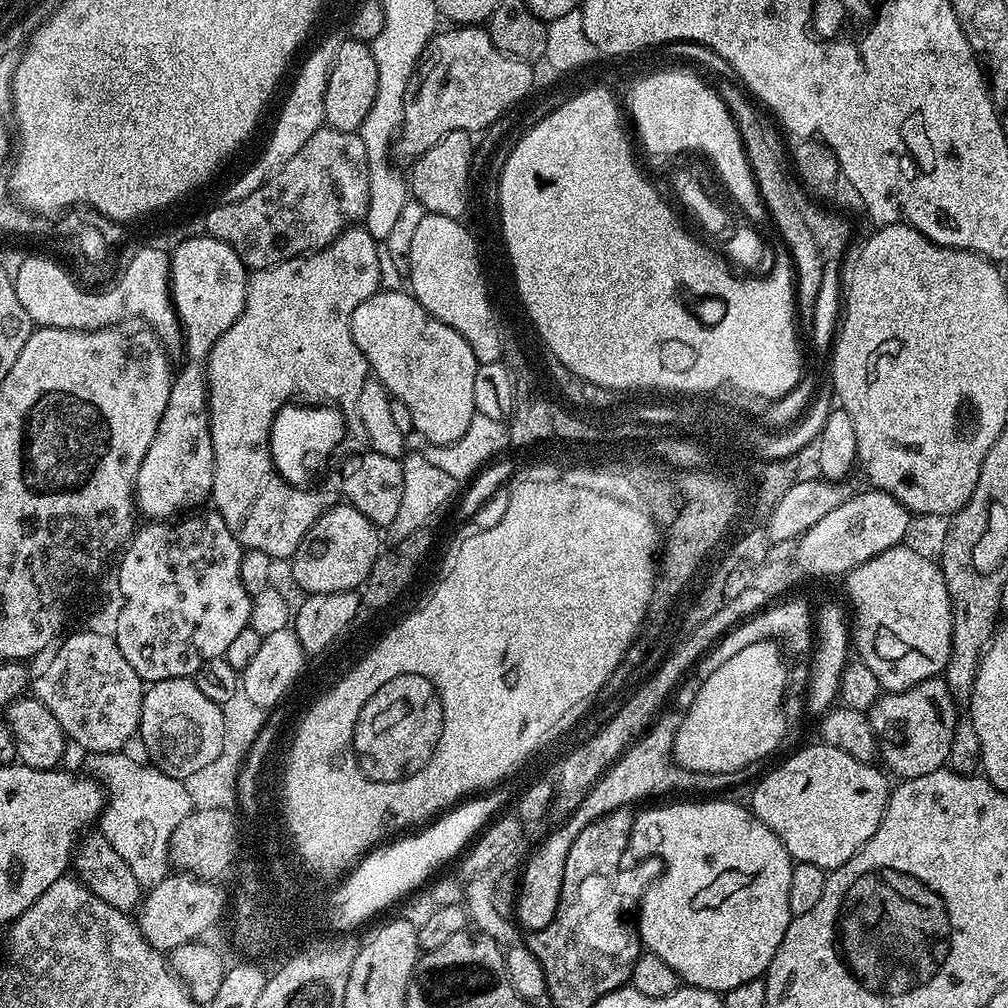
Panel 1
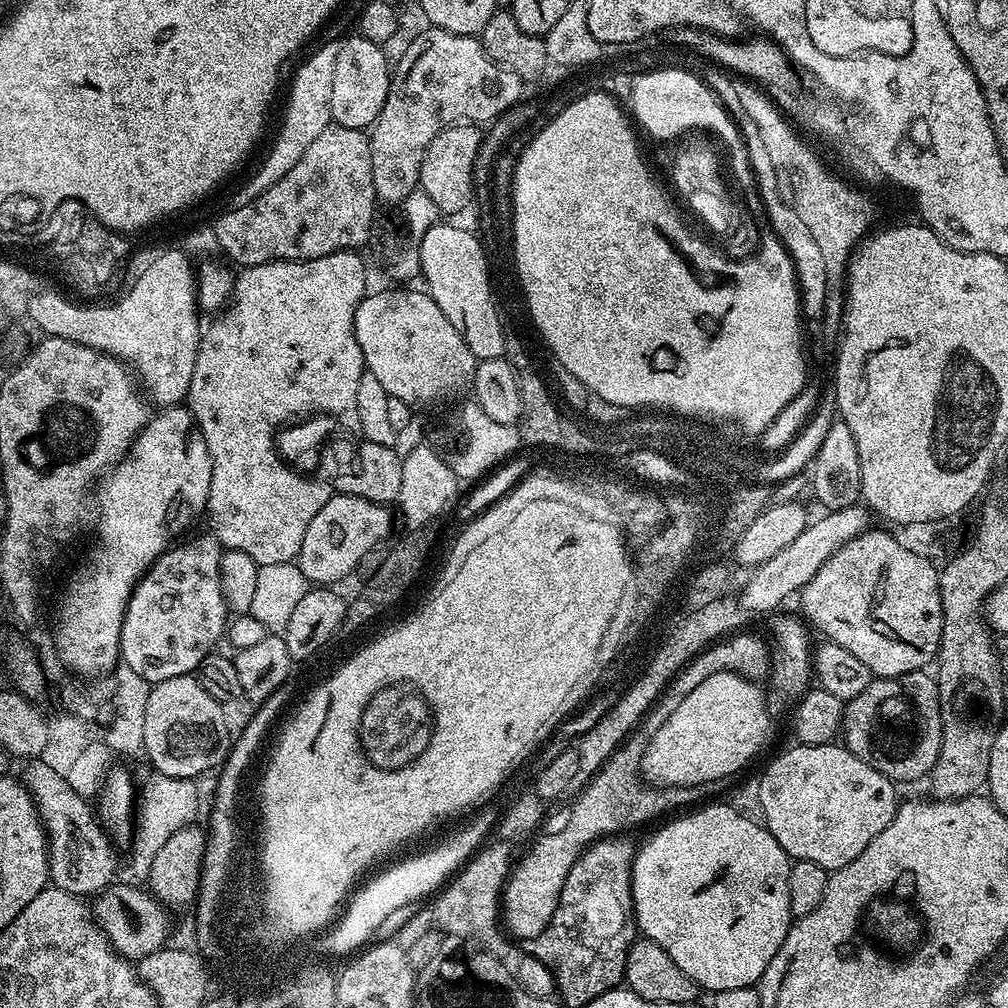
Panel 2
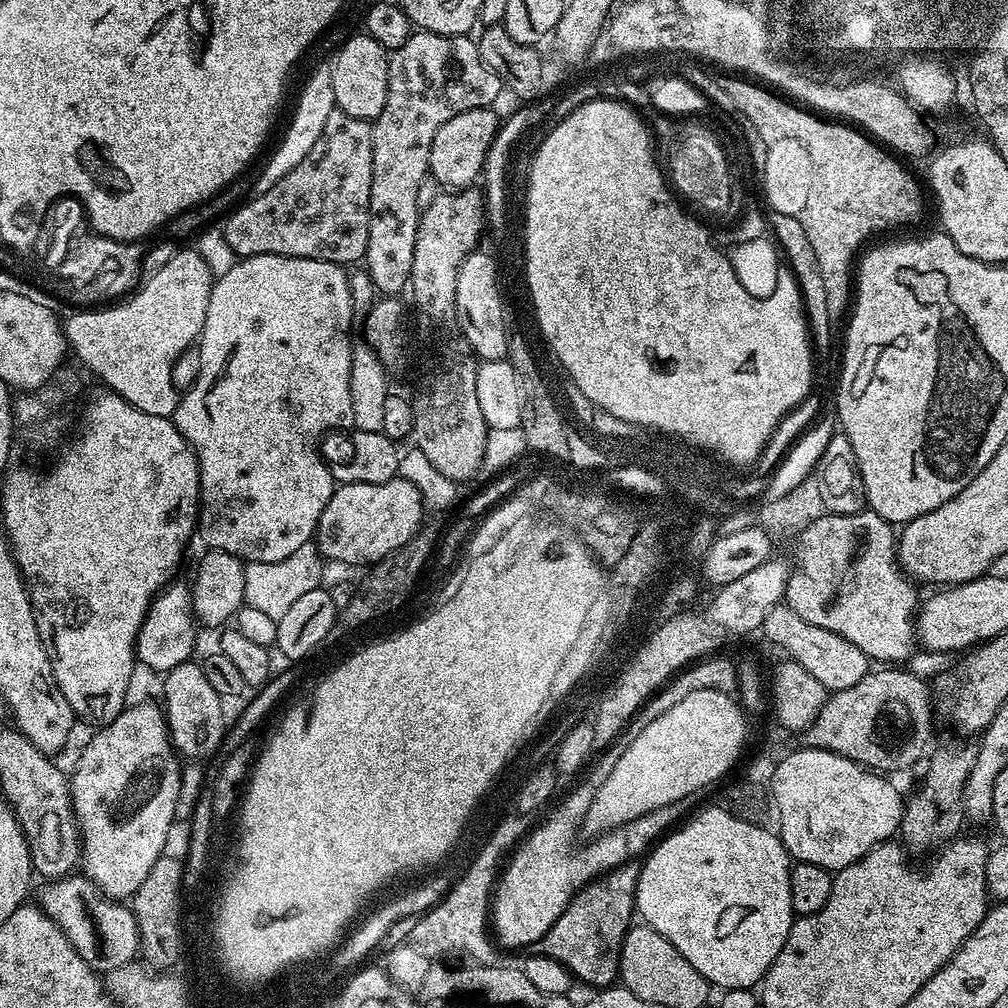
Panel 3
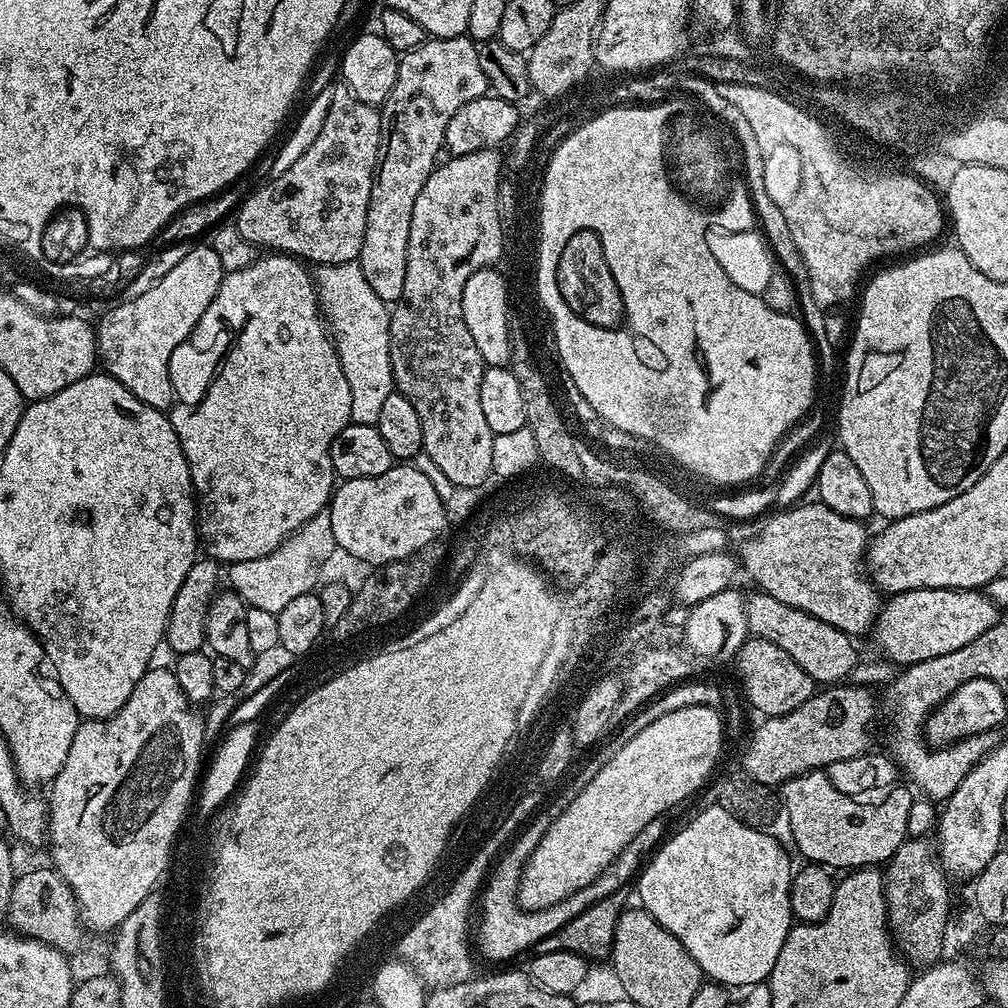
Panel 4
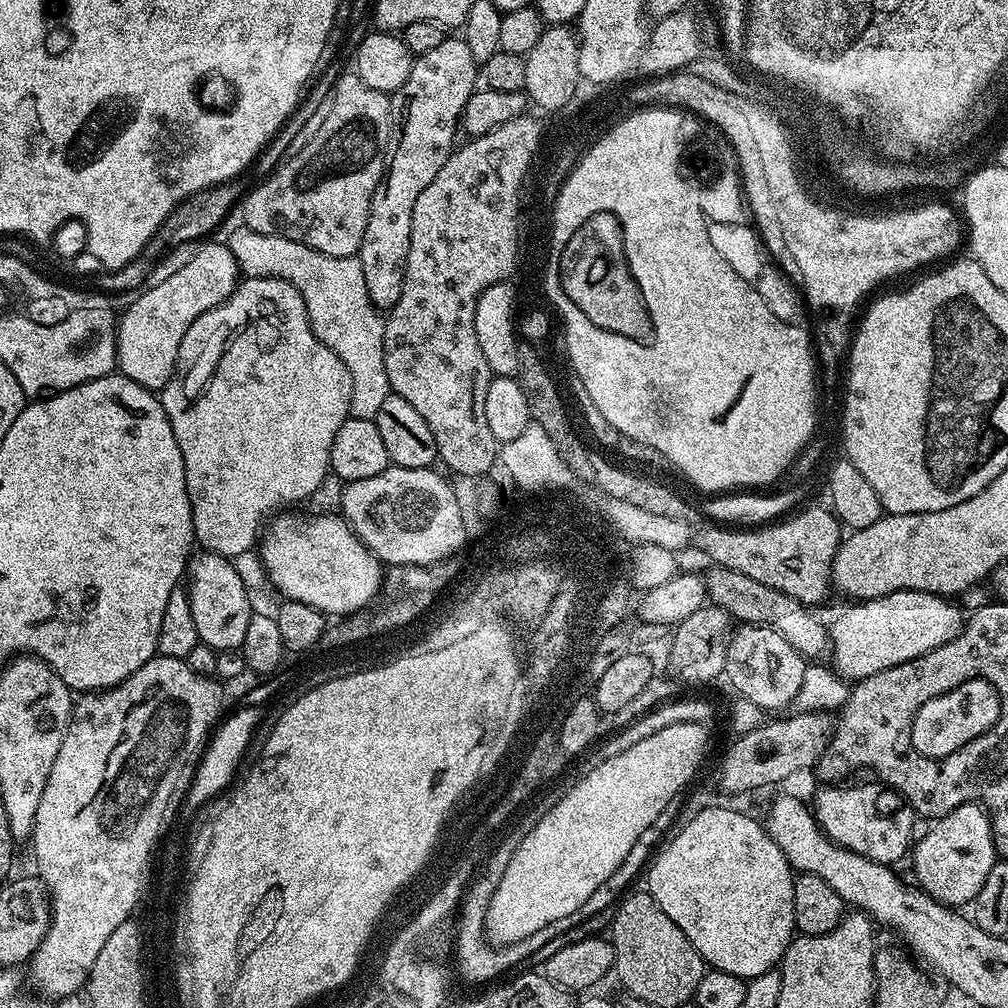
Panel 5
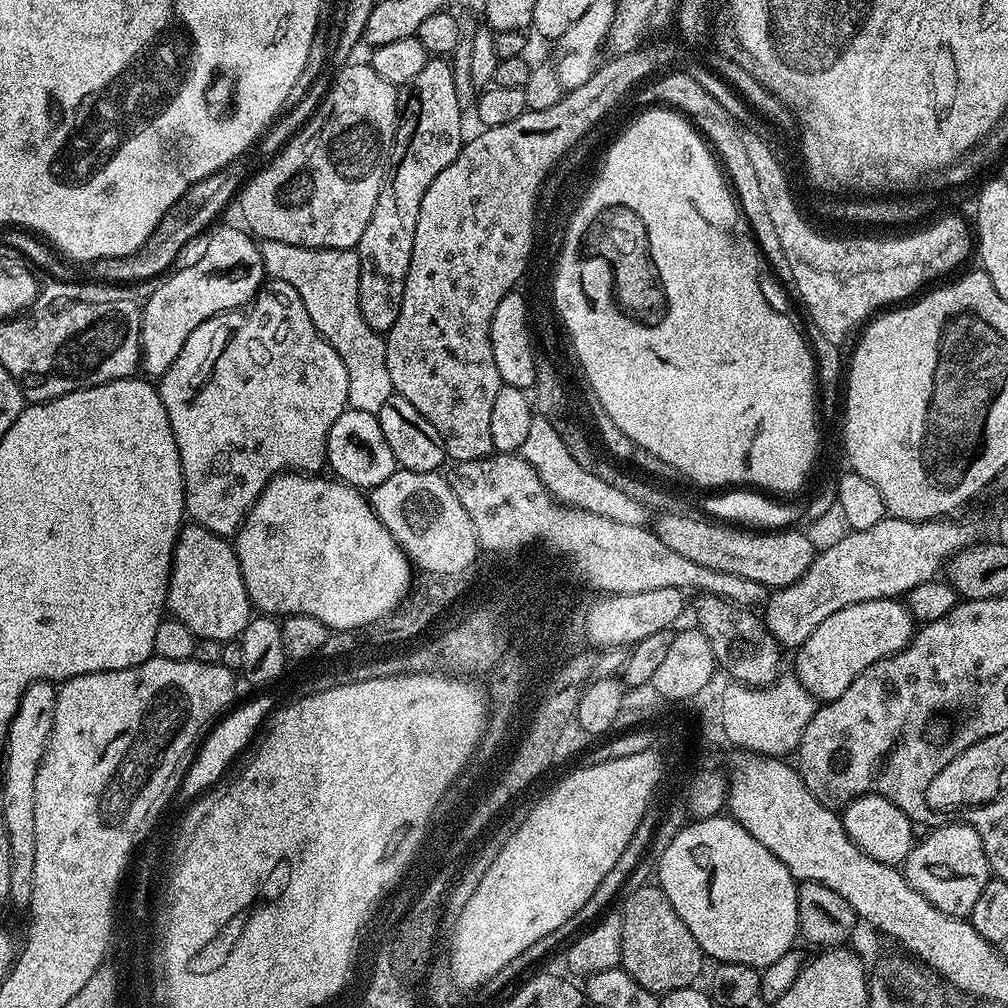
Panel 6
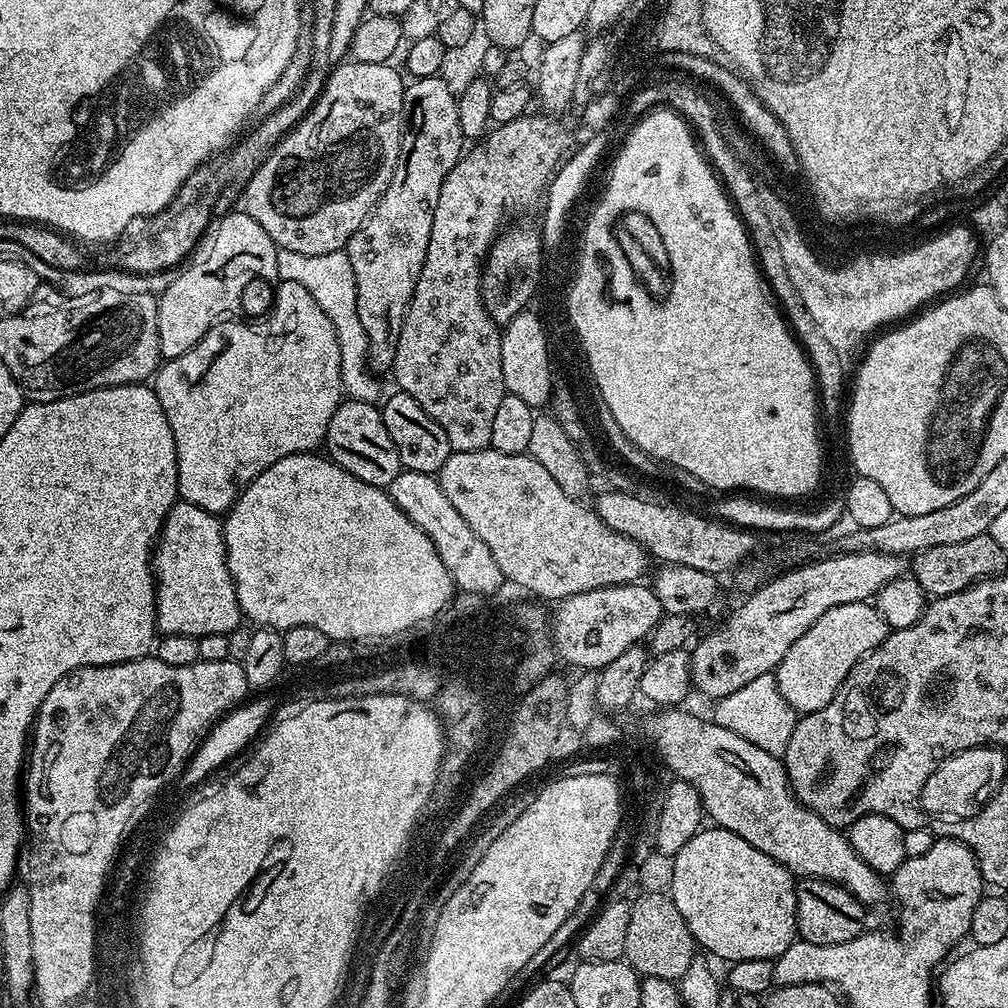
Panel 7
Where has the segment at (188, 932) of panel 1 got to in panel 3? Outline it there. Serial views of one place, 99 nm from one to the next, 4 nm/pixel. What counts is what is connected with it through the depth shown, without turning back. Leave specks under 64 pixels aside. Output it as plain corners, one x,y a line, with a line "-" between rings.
71,874
57,880
48,880
40,885
42,886
38,907
63,930
77,954
95,972
103,974
110,970
118,970
118,966
126,966
137,959
140,950
140,931
138,922
127,903
105,896
100,888
83,874

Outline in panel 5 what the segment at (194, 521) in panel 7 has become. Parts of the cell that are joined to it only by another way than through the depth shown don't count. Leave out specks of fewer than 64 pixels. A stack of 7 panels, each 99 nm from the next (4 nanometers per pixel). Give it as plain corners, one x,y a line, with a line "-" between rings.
197,551
186,573
186,591
200,643
217,650
239,649
246,638
246,626
250,626
254,605
248,597
250,589
238,576
233,561
213,552

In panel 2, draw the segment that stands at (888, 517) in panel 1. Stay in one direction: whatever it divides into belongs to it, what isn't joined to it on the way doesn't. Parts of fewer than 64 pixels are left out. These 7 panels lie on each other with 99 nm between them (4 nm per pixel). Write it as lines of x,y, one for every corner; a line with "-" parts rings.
854,503
848,508
838,508
825,511
824,516
820,516
811,523
786,546
786,550
778,550
774,558
756,565
751,569
752,577
744,584
744,589
740,592
740,604
748,612
762,612
761,614
775,613
783,600
788,600
797,595
801,588
818,574
822,562
830,558
830,554
836,548
841,548
848,540
853,540
857,532
869,531
868,516
870,512
867,507

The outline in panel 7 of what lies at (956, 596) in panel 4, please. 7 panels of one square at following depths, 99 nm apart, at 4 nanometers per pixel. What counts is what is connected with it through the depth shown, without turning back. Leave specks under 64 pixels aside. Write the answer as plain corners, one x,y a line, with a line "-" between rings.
850,602
846,606
834,606
826,610
826,614
822,614
822,618
818,618
818,622
814,622
814,626
810,626
810,630
806,630
806,634
802,634
802,638
798,638
794,646
790,646
790,650
786,650
786,658
782,658
782,662
776,667
774,675
778,690
782,690
782,698
786,698
786,702
790,702
790,706
798,714
822,710
834,698
850,670
854,670
859,660
879,648
880,643
888,637
889,631
882,614
878,614
871,603

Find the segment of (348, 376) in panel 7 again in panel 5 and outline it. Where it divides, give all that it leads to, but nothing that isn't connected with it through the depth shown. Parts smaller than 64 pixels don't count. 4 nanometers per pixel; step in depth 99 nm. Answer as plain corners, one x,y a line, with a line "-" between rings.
237,226
226,237
226,243
245,277
285,280
298,290
298,294
302,294
302,302
318,342
334,350
334,354
342,358
342,366
346,366
350,373
349,417
353,420
375,420
382,402
386,402
390,394
384,361
385,317
381,309
370,302
359,255
322,254
322,250
294,242
294,238
258,234
258,230
243,226

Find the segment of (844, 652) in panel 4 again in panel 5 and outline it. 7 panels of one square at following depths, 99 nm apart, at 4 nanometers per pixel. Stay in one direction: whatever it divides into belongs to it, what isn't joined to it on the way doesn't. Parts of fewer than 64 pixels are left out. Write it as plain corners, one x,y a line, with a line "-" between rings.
709,567
709,572
703,573
704,584
708,588
708,600
715,607
727,612
733,621
740,624
767,624
769,628
778,630
794,650
803,656
805,661
816,662
820,655
827,653
830,648
830,628
814,616
809,605
800,604
790,594
782,594
782,590
774,590
774,586
765,586
747,574
738,574
738,570

